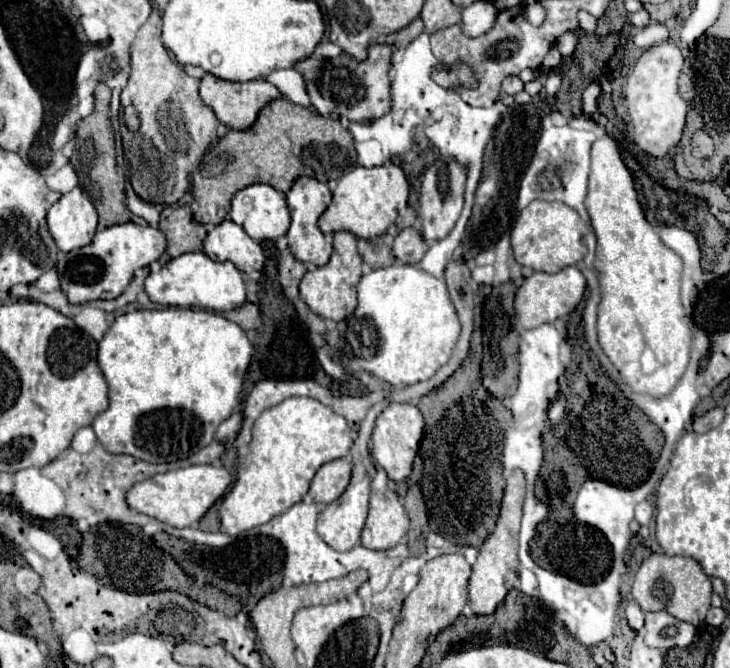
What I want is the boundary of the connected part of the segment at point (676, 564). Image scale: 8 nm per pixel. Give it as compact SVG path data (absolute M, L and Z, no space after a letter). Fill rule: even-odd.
M651 554L639 566L633 582L633 598L637 600L643 612L667 610L677 620L685 620L695 626L703 624L705 614L711 606L711 594L713 594L713 588L711 588L709 576L695 560L683 558L683 556Z

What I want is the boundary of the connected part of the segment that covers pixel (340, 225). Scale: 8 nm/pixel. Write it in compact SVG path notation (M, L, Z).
M387 164L377 168L353 168L351 172L339 178L337 188L333 192L333 202L319 218L319 228L323 234L347 230L363 240L381 236L395 222L397 210L407 206L407 196L409 182L399 166Z

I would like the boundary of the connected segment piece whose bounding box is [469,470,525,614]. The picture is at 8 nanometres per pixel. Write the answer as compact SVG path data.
M515 470L507 478L505 494L501 500L501 512L497 518L497 528L483 542L483 546L479 548L477 562L471 566L473 572L469 578L469 606L475 614L493 614L517 580L517 566L519 566L517 536L519 536L519 524L523 514L523 500L525 500L525 478L521 470Z

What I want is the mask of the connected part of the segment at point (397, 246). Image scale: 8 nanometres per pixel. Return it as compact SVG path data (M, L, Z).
M413 228L401 230L393 242L393 256L405 264L417 264L425 252L427 252L425 240L417 232L413 232Z

